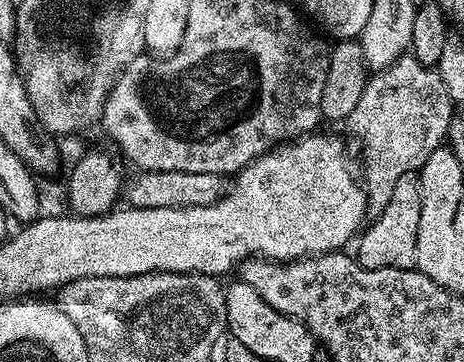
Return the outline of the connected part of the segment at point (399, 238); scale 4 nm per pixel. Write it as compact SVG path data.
M408 172L399 178L395 190L391 193L391 202L373 218L373 225L366 227L356 241L355 259L367 270L383 270L384 268L416 268L417 239L419 238L419 175Z

